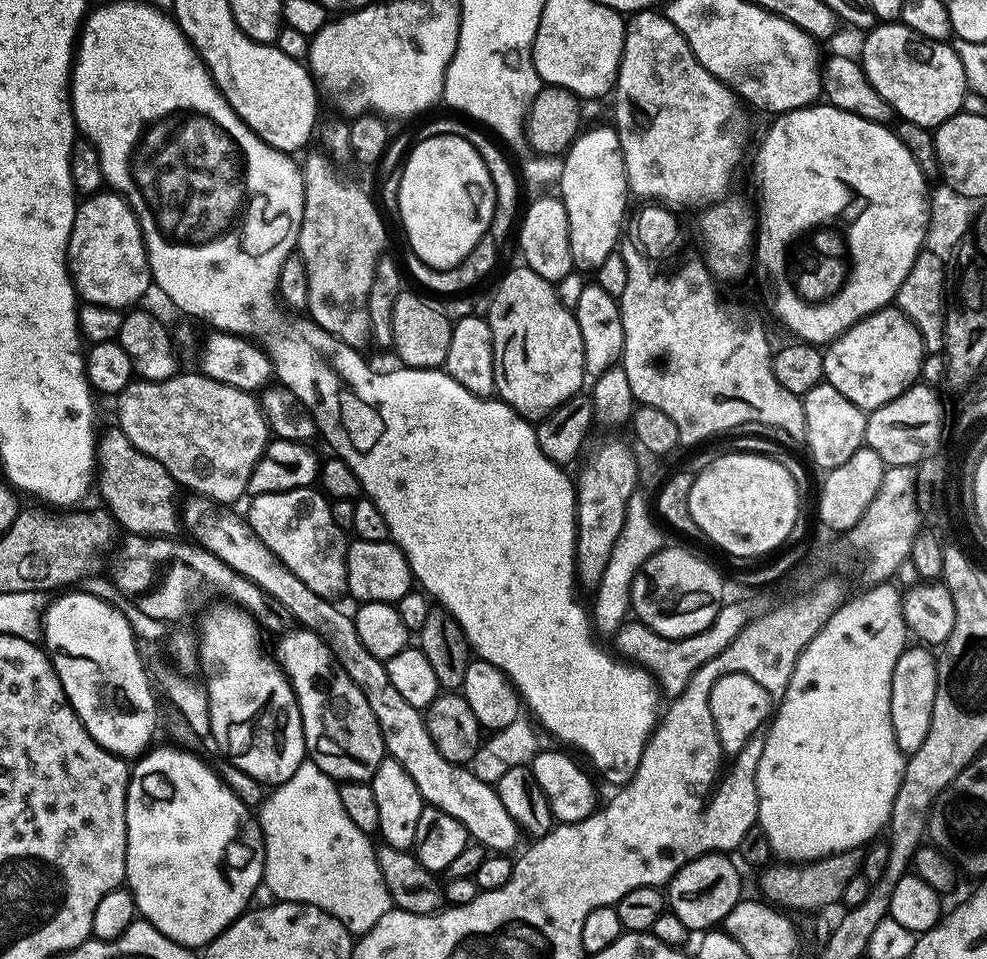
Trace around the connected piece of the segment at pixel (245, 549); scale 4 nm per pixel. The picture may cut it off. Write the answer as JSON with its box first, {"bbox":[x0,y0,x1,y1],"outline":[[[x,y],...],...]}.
{"bbox":[184,498,522,854],"outline":[[[192,498],[187,508],[185,505],[184,516],[187,526],[189,524],[196,535],[195,543],[226,562],[226,566],[242,574],[242,578],[250,578],[254,586],[278,601],[299,627],[318,634],[328,643],[342,670],[346,670],[354,686],[366,694],[366,702],[370,702],[370,710],[374,718],[378,718],[378,730],[382,730],[385,753],[396,760],[398,766],[410,774],[410,778],[414,778],[414,786],[418,786],[425,805],[442,810],[450,814],[450,818],[462,822],[477,845],[496,854],[511,853],[511,848],[515,846],[516,839],[521,839],[522,833],[516,827],[514,818],[506,814],[506,806],[502,806],[495,787],[480,781],[471,767],[451,764],[442,758],[442,754],[438,754],[438,746],[434,746],[434,738],[430,738],[428,733],[425,713],[410,706],[410,702],[398,694],[398,689],[390,683],[390,674],[386,674],[384,661],[374,658],[374,654],[362,646],[355,619],[349,613],[347,616],[342,609],[335,608],[332,600],[314,594],[314,590],[302,582],[302,578],[290,574],[288,567],[256,537],[247,519],[241,513],[239,516],[232,511],[236,510],[217,504],[215,500]]]}

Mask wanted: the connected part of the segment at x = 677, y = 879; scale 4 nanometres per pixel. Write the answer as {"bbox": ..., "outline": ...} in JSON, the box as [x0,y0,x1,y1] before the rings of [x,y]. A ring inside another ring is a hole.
{"bbox":[667,852,742,934],"outline":[[[707,852],[682,865],[668,881],[667,907],[675,916],[682,918],[682,922],[693,933],[700,934],[723,925],[726,914],[730,914],[730,910],[734,910],[734,906],[742,898],[740,872],[736,869],[737,861],[732,861],[732,858],[722,852]]]}

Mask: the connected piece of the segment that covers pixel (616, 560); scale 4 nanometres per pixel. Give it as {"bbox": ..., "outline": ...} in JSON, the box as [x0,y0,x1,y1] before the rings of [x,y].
{"bbox":[594,494,666,634],"outline":[[[637,494],[630,498],[626,522],[622,526],[622,534],[618,534],[618,542],[614,542],[610,562],[606,562],[606,570],[595,589],[597,592],[594,624],[601,633],[604,631],[608,634],[615,634],[629,619],[632,612],[632,583],[634,578],[640,573],[644,563],[666,544],[663,534],[660,533],[661,525],[654,519],[653,509],[650,507],[649,501],[647,504],[642,496]]]}

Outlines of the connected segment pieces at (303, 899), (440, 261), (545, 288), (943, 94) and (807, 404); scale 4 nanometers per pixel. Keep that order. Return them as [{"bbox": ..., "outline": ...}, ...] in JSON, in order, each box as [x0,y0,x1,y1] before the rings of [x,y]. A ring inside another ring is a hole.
[{"bbox":[258,762,394,938],"outline":[[[305,762],[294,770],[294,774],[286,782],[275,785],[265,795],[264,803],[258,809],[260,829],[264,835],[264,878],[263,887],[273,892],[277,901],[298,900],[301,904],[318,906],[318,910],[326,910],[353,937],[359,938],[394,907],[390,898],[390,890],[386,890],[386,882],[382,882],[382,870],[378,870],[376,848],[371,844],[369,833],[358,830],[354,821],[342,807],[342,798],[337,781],[327,776],[316,764]]]},{"bbox":[396,136,496,270],"outline":[[[451,136],[449,140],[432,140],[426,146],[414,149],[412,164],[406,164],[404,187],[397,195],[396,204],[408,204],[412,212],[404,212],[400,220],[404,223],[404,236],[408,239],[411,255],[416,256],[426,266],[445,270],[460,266],[462,258],[480,244],[483,236],[489,235],[494,218],[496,195],[490,182],[490,174],[478,158],[478,150],[466,142],[466,138]]]},{"bbox":[486,266,586,422],"outline":[[[526,266],[512,268],[500,280],[486,319],[492,335],[495,395],[529,422],[539,422],[577,395],[586,381],[582,330],[578,330],[576,313],[558,298],[553,281],[534,274]]]},{"bbox":[858,22,969,130],"outline":[[[880,22],[864,36],[864,49],[858,53],[866,78],[892,107],[900,120],[918,122],[918,126],[935,130],[954,113],[961,111],[965,93],[969,91],[963,64],[951,43],[931,40],[901,22]]]},{"bbox":[802,382,868,470],"outline":[[[827,382],[814,386],[814,390],[807,392],[802,399],[806,414],[806,430],[802,440],[808,443],[808,452],[821,470],[842,466],[842,462],[847,462],[859,448],[865,447],[864,435],[868,421],[865,409],[854,406],[850,398],[838,394],[838,390]]]}]

